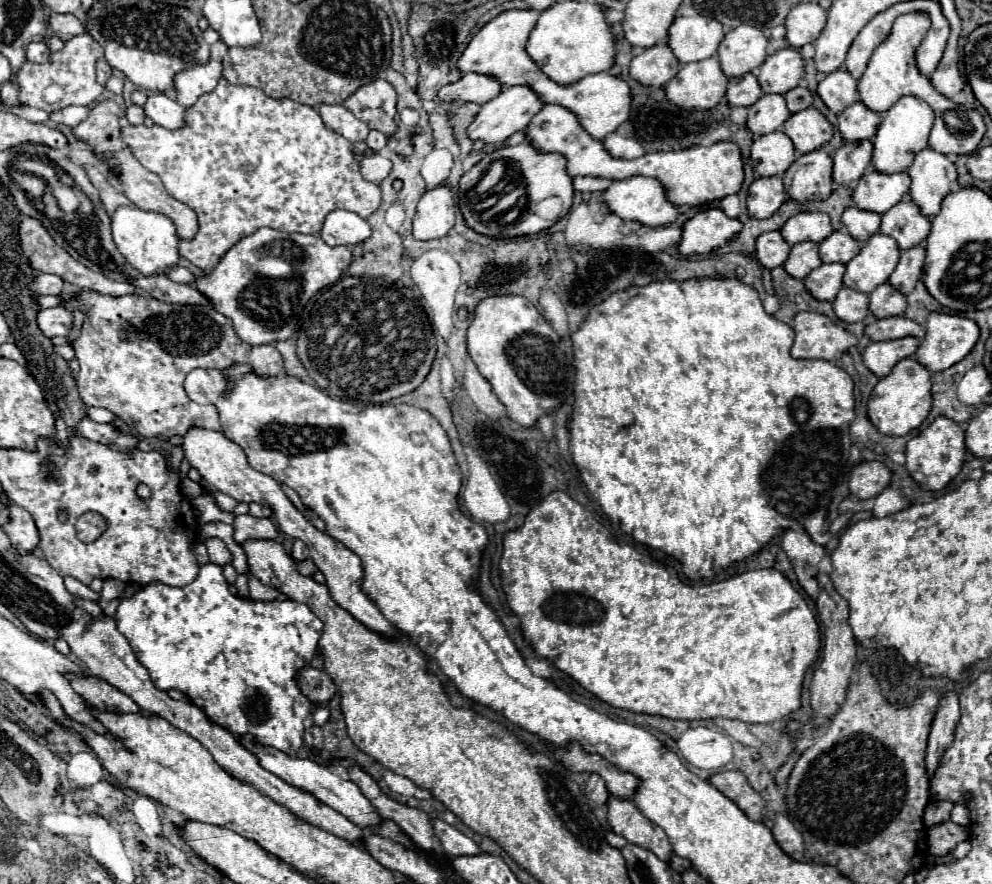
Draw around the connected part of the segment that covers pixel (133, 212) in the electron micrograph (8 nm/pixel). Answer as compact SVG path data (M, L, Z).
M118 207L112 215L112 237L124 259L144 277L166 275L178 265L180 237L176 233L176 225L160 213L146 213L138 207Z

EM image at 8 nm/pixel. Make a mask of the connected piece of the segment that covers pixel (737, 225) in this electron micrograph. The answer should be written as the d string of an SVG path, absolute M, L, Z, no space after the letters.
M718 207L700 211L682 227L684 233L680 241L680 253L684 257L710 253L712 249L724 247L734 235L742 231L742 227L742 221L728 217Z

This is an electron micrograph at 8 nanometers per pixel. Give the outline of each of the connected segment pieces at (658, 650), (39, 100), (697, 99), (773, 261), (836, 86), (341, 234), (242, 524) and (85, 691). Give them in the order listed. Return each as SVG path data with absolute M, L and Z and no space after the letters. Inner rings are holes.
M554 491L550 493L550 497L546 497L546 501L542 501L542 505L536 505L526 515L526 521L520 529L506 533L500 571L502 571L502 587L506 591L508 605L520 617L522 635L532 643L534 651L540 657L550 659L558 669L574 677L584 689L588 689L592 695L596 695L600 701L612 707L620 707L644 715L682 719L682 721L724 717L724 719L740 719L744 723L782 721L790 713L802 707L802 683L808 667L814 665L818 659L820 627L814 613L806 605L804 597L776 569L746 571L742 575L734 575L730 579L716 581L716 583L700 583L700 585L682 583L674 567L657 563L650 556L638 553L630 545L618 545L608 533L600 531L600 523L596 523L596 519L588 511L584 511L580 503L576 503L562 491Z
M82 33L82 35L68 39L64 43L64 49L58 53L52 53L46 63L26 61L16 75L16 83L20 87L20 97L18 97L20 103L32 105L38 109L46 109L46 111L62 111L64 107L70 107L70 105L92 105L104 91L104 85L100 85L96 81L96 61L102 57L104 57L104 51L98 45L98 41L94 41L94 37L90 37L90 33ZM52 83L60 85L64 89L64 95L58 103L48 105L44 101L42 93Z
M718 57L686 63L678 75L666 85L666 97L684 109L712 109L726 95L728 77Z
M780 231L762 233L756 241L756 257L766 269L774 269L784 265L790 255L790 245L784 241Z
M844 69L832 71L818 83L818 95L830 111L840 113L858 99L858 81Z
M338 209L330 213L324 221L320 237L328 245L358 245L372 235L372 227L366 219L356 213Z
M236 515L234 517L234 539L242 543L246 539L274 539L276 527L270 519L258 519L252 515Z
M70 675L72 687L92 707L108 713L142 713L142 709L122 691L92 675Z

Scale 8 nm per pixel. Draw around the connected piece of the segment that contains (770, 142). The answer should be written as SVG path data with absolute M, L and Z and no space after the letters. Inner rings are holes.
M774 131L756 137L750 159L760 175L784 175L786 169L796 161L796 149L784 131Z

